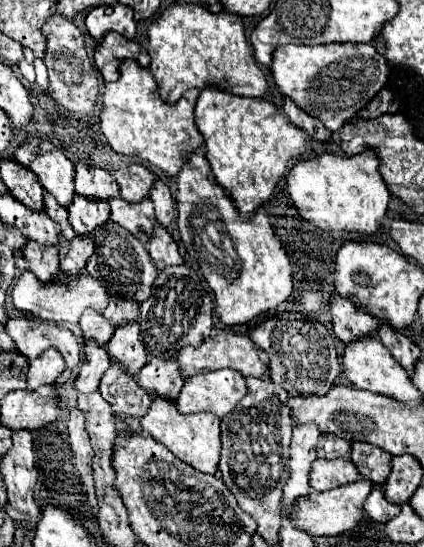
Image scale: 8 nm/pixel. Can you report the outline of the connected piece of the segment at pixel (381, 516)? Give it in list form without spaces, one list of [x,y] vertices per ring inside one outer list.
[[[377,487],[371,491],[371,495],[367,497],[365,501],[365,511],[367,515],[373,519],[373,521],[379,521],[379,523],[387,523],[389,519],[393,519],[401,507],[395,505],[395,503],[389,503],[385,497],[383,497],[383,491]]]

